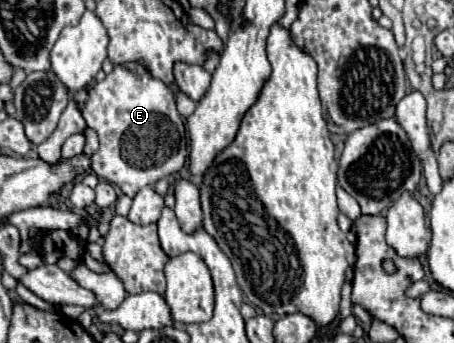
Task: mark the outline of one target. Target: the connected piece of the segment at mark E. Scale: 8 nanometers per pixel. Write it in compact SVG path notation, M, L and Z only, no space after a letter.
M142 64L116 66L90 92L78 90L74 100L82 104L82 116L100 136L100 148L92 154L92 170L98 178L114 184L122 194L134 198L144 186L178 172L188 156L186 130L176 110L174 92L154 78Z

